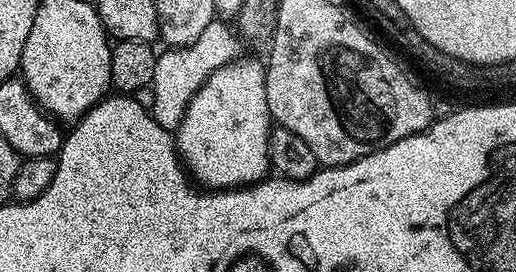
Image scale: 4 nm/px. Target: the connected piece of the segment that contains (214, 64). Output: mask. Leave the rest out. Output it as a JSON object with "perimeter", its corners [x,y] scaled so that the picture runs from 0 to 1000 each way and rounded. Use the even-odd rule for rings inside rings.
{"perimeter":[[[432,74],[407,81],[393,121],[368,169],[324,176],[304,217],[302,268],[293,305],[298,335],[298,386],[291,404],[298,438],[318,474],[333,482],[353,449],[372,357],[391,320],[393,298],[419,254],[448,232],[467,206],[469,173],[455,121]]]}

